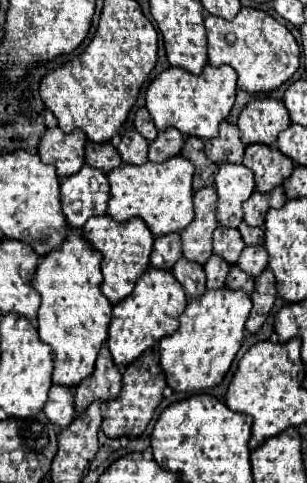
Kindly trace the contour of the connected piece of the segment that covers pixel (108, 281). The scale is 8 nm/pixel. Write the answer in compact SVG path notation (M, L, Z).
M109 215L103 217L91 217L87 221L87 225L83 225L83 235L87 237L87 241L103 253L103 261L101 261L101 271L103 271L103 283L101 283L101 291L103 295L115 305L119 299L127 297L127 293L131 293L137 277L147 269L149 265L149 253L153 247L153 235L147 229L145 221L135 217L129 221L115 221Z

